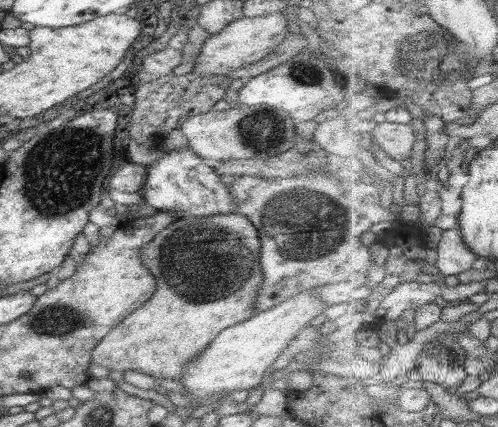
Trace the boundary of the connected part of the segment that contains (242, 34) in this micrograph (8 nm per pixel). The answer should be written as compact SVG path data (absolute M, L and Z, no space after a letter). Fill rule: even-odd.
M282 12L240 18L206 39L200 54L196 56L193 71L200 74L229 75L232 68L237 69L268 56L288 34L288 20Z

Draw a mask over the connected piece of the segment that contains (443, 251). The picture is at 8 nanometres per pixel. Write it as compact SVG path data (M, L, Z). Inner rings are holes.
M460 228L444 232L438 252L436 267L445 277L458 277L458 274L472 270L472 264L480 258L467 246Z

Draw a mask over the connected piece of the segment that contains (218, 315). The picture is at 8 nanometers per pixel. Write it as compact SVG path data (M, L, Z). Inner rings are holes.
M238 213L213 216L188 216L165 227L140 252L145 268L158 280L156 292L144 302L140 310L123 318L108 336L93 349L92 360L111 370L137 370L154 379L182 378L184 364L192 362L220 335L224 328L240 324L255 314L254 299L260 293L262 270L260 265L261 239L258 230L246 216Z

